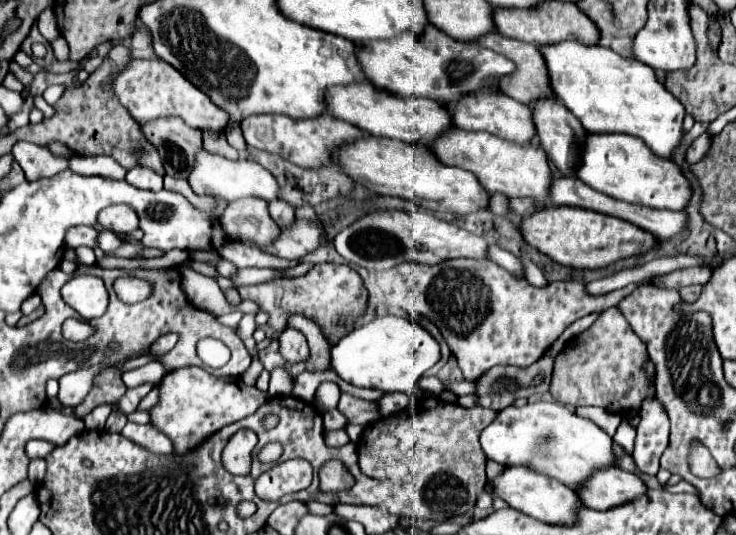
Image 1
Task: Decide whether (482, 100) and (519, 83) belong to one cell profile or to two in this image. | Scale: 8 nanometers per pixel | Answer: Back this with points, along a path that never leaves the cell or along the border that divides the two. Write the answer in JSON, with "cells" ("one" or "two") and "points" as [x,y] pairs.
{"cells":"two","points":[[502,92],[516,99],[519,103],[524,103],[527,107],[532,108]]}

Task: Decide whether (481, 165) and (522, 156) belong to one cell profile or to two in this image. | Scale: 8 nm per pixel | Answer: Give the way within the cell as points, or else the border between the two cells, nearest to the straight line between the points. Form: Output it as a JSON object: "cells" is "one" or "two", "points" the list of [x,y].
{"cells":"one","points":[[501,159]]}

